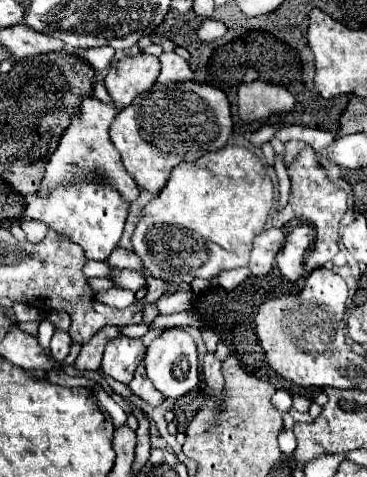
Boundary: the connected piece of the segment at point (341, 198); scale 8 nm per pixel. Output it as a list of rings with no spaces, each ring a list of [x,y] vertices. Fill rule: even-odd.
[[[304,148],[287,167],[290,180],[292,180],[292,192],[290,192],[290,202],[284,210],[276,212],[272,218],[272,226],[274,228],[284,228],[290,220],[294,218],[304,218],[310,220],[316,228],[316,240],[314,240],[314,250],[312,254],[306,258],[306,268],[308,270],[316,270],[322,268],[328,260],[332,260],[338,252],[338,224],[342,214],[346,212],[346,192],[336,188],[334,184],[330,184],[330,180],[326,180],[326,172],[320,168],[318,156],[312,148]]]

